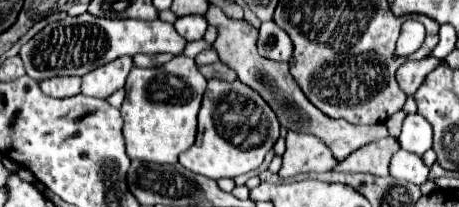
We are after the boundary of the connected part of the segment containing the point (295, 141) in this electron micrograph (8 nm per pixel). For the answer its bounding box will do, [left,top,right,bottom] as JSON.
[281,132,337,178]

